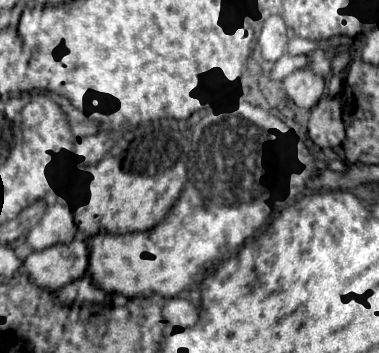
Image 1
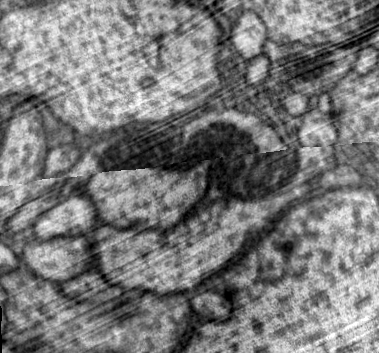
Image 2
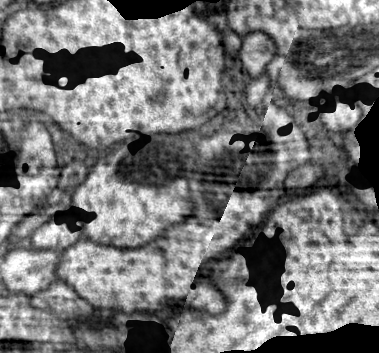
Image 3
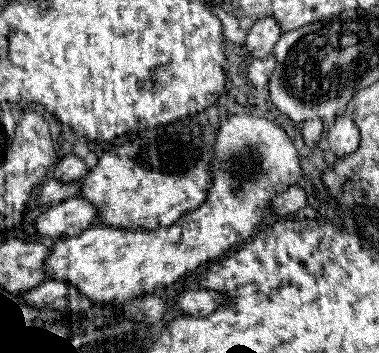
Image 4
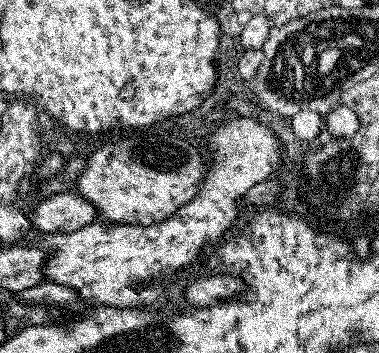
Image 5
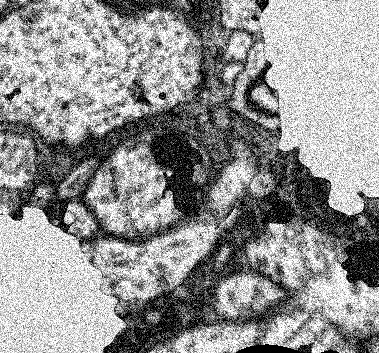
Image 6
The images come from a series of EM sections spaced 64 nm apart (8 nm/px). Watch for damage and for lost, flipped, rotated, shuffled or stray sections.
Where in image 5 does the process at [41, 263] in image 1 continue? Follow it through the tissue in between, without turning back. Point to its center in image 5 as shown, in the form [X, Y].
[15, 269]

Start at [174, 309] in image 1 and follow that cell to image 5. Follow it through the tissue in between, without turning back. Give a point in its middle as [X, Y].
[210, 291]

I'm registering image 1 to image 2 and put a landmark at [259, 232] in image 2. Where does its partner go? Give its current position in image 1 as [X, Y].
[247, 237]

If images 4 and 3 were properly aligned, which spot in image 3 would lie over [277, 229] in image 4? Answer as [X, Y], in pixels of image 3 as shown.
[281, 213]

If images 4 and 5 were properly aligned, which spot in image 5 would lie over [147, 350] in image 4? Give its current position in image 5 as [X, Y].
[171, 352]

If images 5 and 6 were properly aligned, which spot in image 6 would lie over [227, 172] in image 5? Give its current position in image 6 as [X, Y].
[224, 177]

